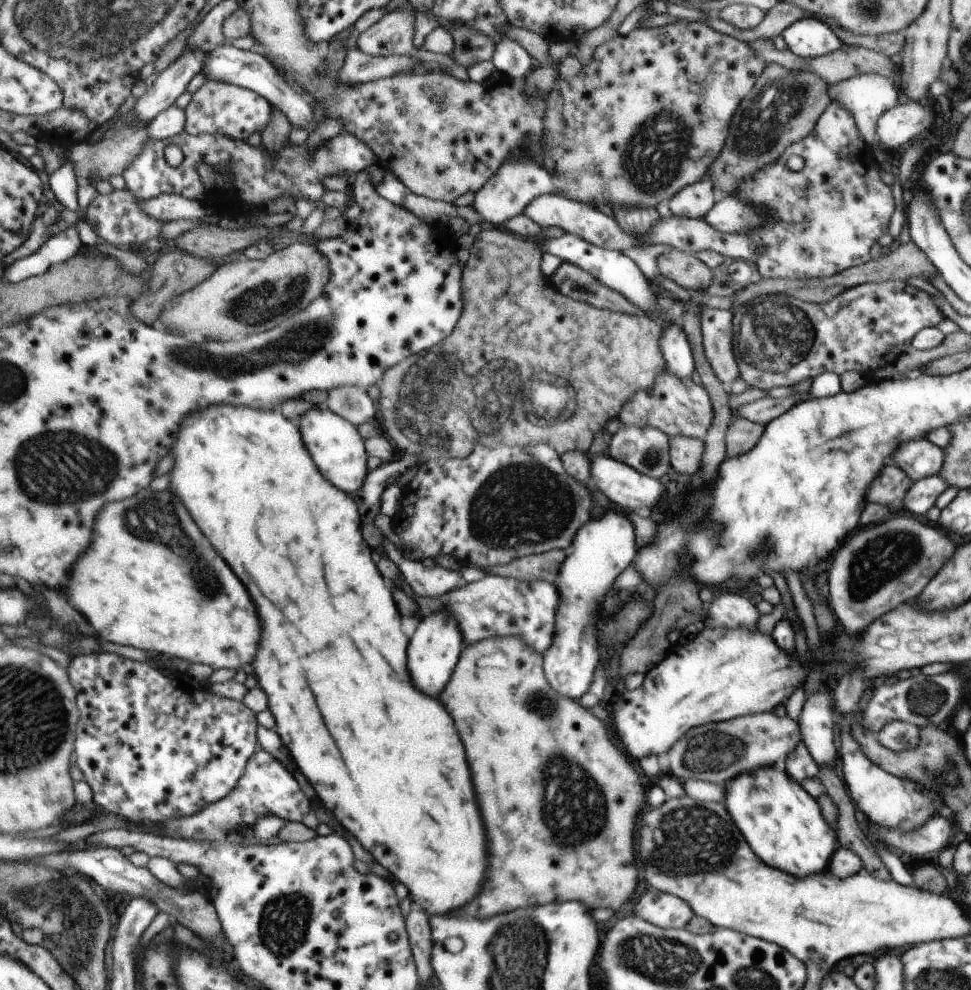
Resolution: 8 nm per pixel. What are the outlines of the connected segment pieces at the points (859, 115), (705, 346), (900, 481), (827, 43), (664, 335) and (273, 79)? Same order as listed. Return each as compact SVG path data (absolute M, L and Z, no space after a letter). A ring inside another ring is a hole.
M862 74L856 77L845 79L844 81L839 81L836 85L832 85L837 88L837 99L832 99L833 101L839 101L849 112L851 112L854 120L859 128L859 136L863 140L867 141L867 144L872 144L875 146L878 144L878 138L876 135L876 122L886 110L893 108L897 105L897 100L899 100L899 90L895 88L892 80L886 79L881 75L876 74Z
M700 308L699 324L702 349L713 374L719 382L733 382L738 377L734 359L731 310Z
M887 464L887 472L883 472L883 476L875 480L875 488L871 488L871 502L887 506L889 513L900 511L903 497L912 482L898 466Z
M801 17L780 32L786 48L801 58L826 55L839 48L838 36L830 26L819 22L819 18Z
M675 322L661 328L658 347L665 361L665 372L680 379L694 378L694 360L682 328Z
M231 44L221 45L214 51L209 51L204 64L203 75L206 80L227 81L228 83L239 85L258 92L263 98L282 110L289 117L290 123L295 127L304 128L309 132L313 132L321 121L314 118L314 106L312 101L306 96L295 92L291 86L287 86L283 74L279 71L265 56L255 54L255 52L245 52L239 48L235 48Z

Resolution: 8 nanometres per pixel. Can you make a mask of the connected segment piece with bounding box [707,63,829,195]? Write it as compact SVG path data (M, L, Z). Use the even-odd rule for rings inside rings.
M775 63L766 64L755 92L743 101L739 116L731 121L731 140L727 148L722 148L717 159L711 164L708 176L715 178L717 186L723 192L732 195L741 179L753 175L767 163L778 159L790 144L805 139L829 106L827 83L815 73L809 71L791 71Z

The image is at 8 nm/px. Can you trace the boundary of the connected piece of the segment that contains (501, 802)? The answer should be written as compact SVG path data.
M505 635L487 640L479 640L467 644L463 648L463 660L459 660L459 668L455 668L455 676L451 676L451 684L441 692L443 704L451 708L451 716L455 716L455 724L459 724L459 732L463 732L463 744L467 744L467 756L471 756L471 776L475 776L475 792L479 792L479 804L483 804L483 816L487 816L487 832L491 832L491 880L487 880L487 888L483 888L483 896L475 900L475 904L467 904L467 908L459 908L451 914L461 917L479 916L487 918L497 912L509 912L521 906L562 903L565 901L581 901L591 908L619 908L629 900L637 886L637 866L633 866L633 828L637 812L643 804L643 786L641 778L635 772L633 764L627 756L615 748L609 740L607 730L601 720L597 720L589 710L577 701L556 693L548 684L542 671L542 656L535 652L518 636Z

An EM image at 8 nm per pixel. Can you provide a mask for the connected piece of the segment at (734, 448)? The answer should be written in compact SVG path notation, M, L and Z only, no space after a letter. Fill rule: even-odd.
M741 417L732 419L724 436L726 456L734 458L753 448L763 429L763 425L749 422Z

